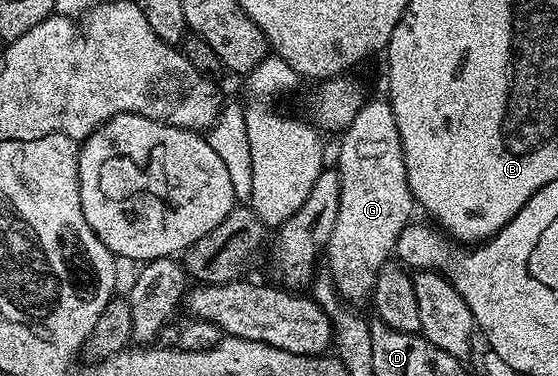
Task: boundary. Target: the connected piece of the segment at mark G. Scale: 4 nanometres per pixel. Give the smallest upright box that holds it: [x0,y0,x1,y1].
[324,100,416,302]

